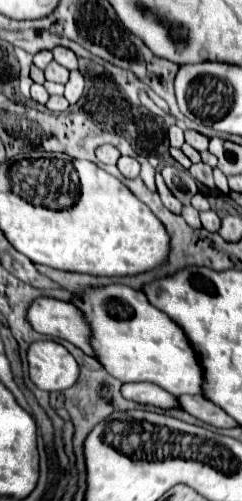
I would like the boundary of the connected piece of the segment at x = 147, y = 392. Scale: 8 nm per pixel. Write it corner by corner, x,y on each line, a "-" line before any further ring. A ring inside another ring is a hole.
138,382
138,384
122,384
122,396
126,400
134,400
140,404
150,404
158,408
178,408
178,402
172,394
164,392
160,386
150,382

